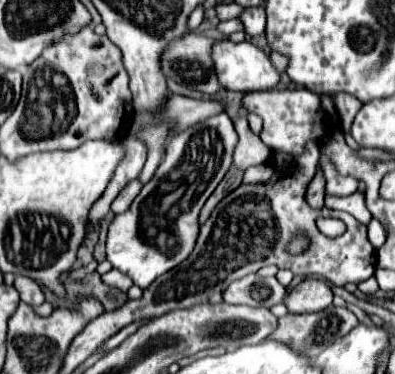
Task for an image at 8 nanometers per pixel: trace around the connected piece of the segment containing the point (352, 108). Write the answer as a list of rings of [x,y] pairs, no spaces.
[[[337,93],[333,99],[335,99],[335,107],[337,107],[339,115],[341,115],[343,127],[345,127],[345,131],[349,131],[349,127],[351,127],[355,115],[357,115],[357,111],[361,109],[363,103],[361,103],[357,97],[349,95],[349,93]]]

